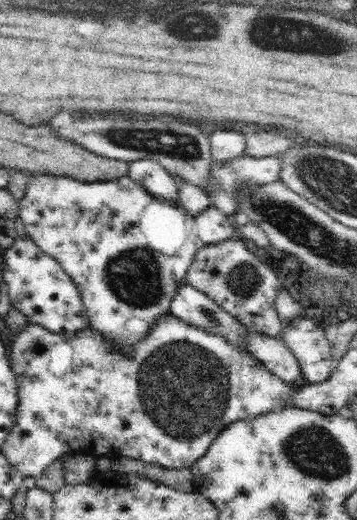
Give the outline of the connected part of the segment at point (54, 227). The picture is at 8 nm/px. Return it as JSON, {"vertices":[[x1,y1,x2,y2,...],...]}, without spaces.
{"vertices":[[31,174,28,175,29,181,25,195,20,199,19,216,29,236,45,253,54,257,61,265,61,268,71,276,78,291,80,291,86,312,89,318,90,327,109,338,115,348,119,348,123,353,129,353,142,337,148,335,156,321,169,313,170,305,177,291,178,285,185,280,186,274,193,263,195,254,200,246,197,233,195,231,194,217,188,215,185,208,181,206,179,200,165,200,161,197,153,196,143,187,137,187,129,175,118,177,113,181,106,182,82,182,73,180,67,176,54,176,51,174]]}

